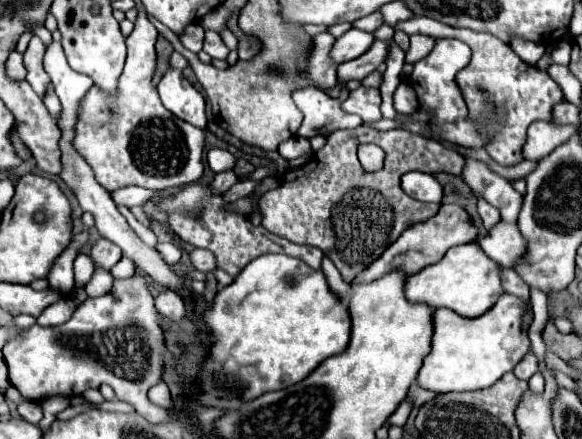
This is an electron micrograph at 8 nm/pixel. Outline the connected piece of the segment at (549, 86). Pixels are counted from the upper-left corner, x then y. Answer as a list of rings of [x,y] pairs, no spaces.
[[[426,16],[398,22],[394,30],[402,30],[408,36],[426,34],[432,38],[458,38],[470,46],[472,62],[456,76],[456,84],[460,86],[466,106],[470,110],[470,120],[478,128],[482,128],[482,132],[488,132],[488,128],[496,128],[484,146],[494,162],[498,162],[500,166],[520,164],[524,160],[522,148],[526,144],[528,126],[536,120],[550,122],[554,104],[564,100],[560,86],[548,76],[548,72],[522,62],[508,44],[490,34],[472,32],[466,28],[452,28]]]

